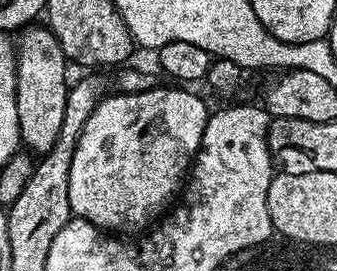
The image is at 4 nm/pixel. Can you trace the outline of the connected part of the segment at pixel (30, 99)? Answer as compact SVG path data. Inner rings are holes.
M27 25L21 28L17 36L19 39L16 39L16 109L21 146L27 152L41 157L50 152L52 145L56 145L56 137L60 137L60 125L64 125L68 60L64 49L60 49L60 41L56 41L49 26L38 26Z

